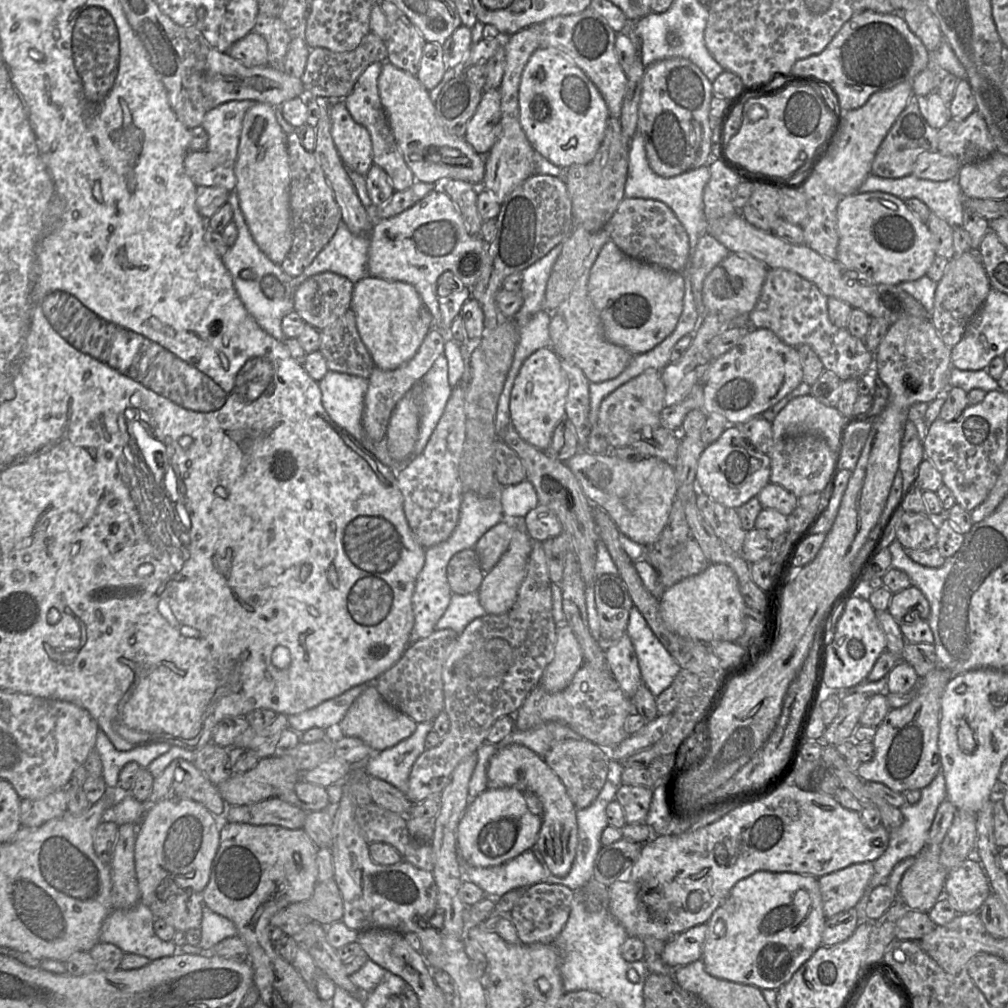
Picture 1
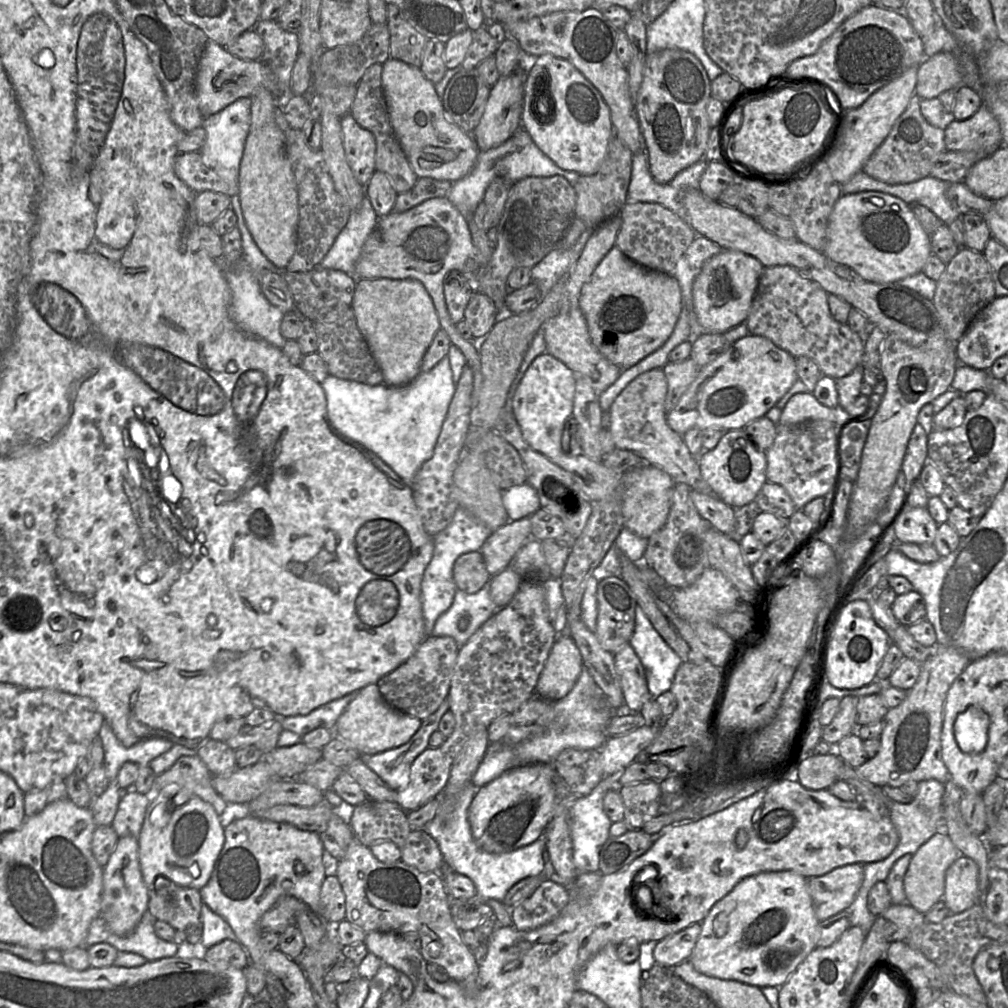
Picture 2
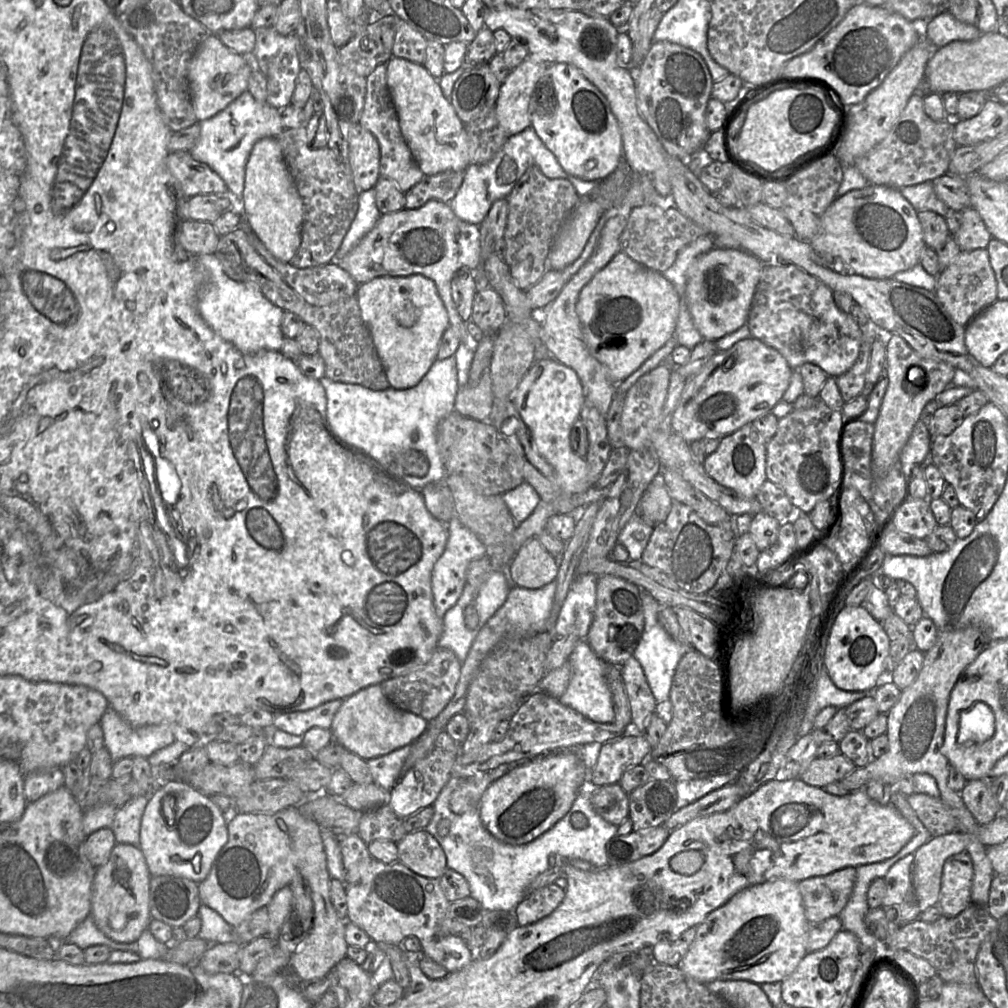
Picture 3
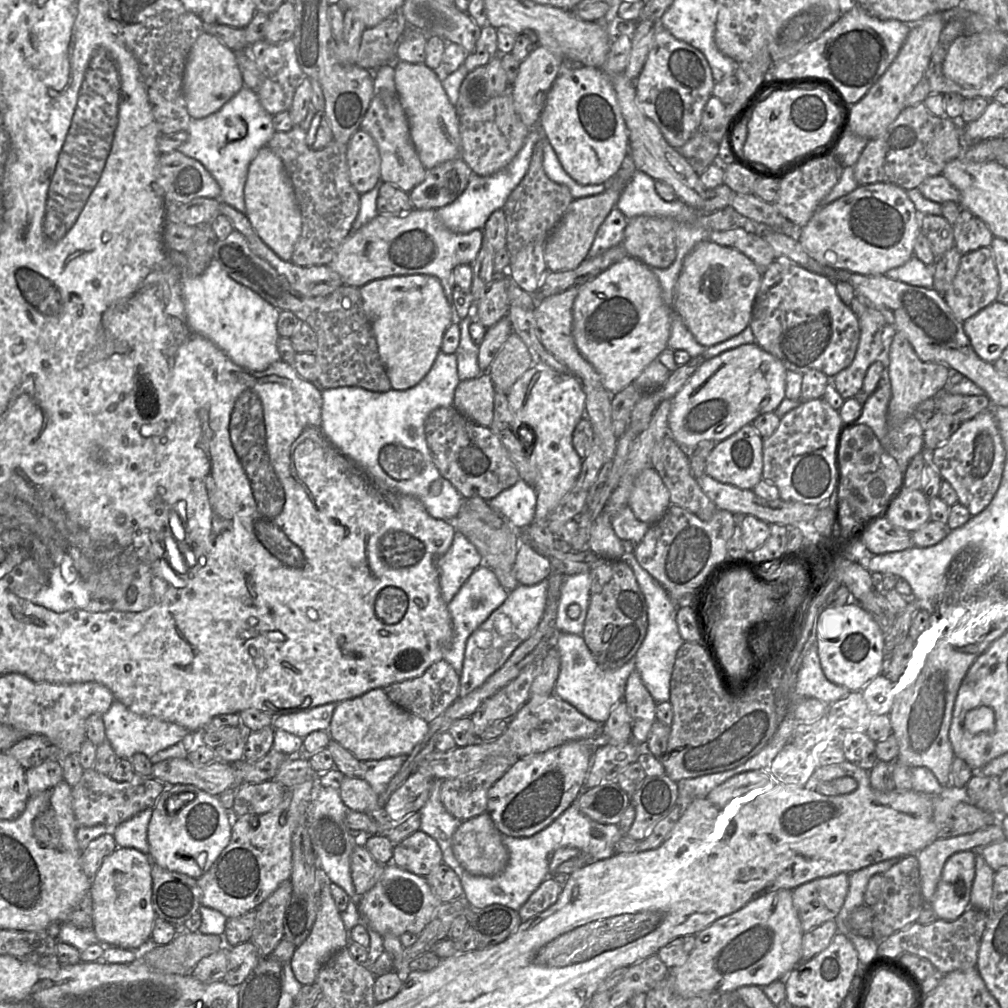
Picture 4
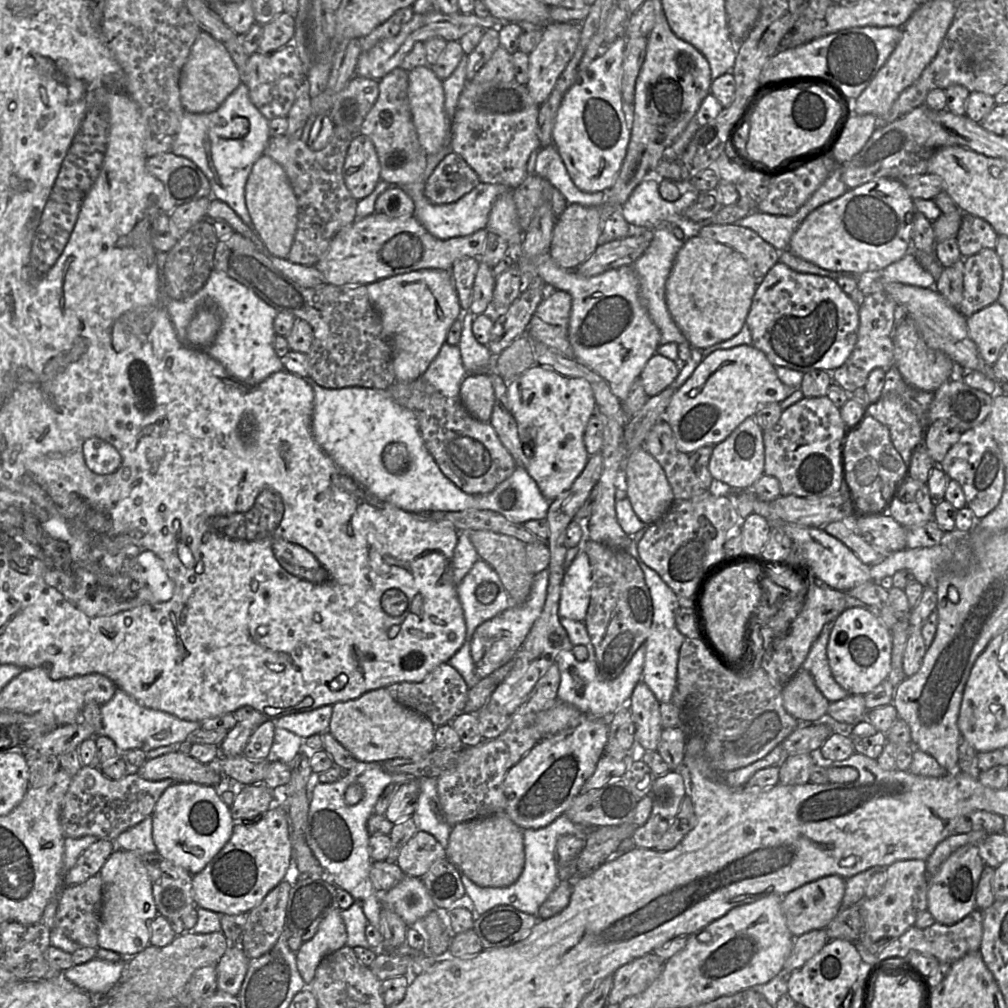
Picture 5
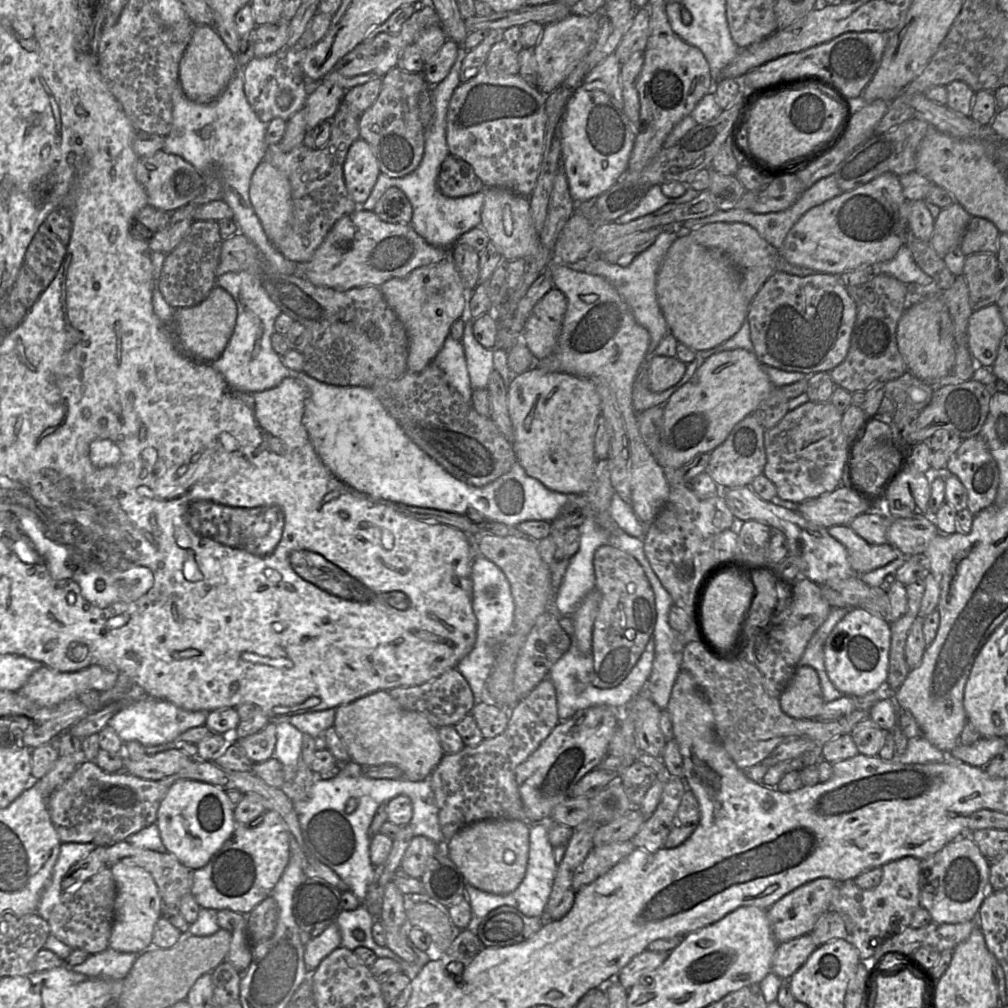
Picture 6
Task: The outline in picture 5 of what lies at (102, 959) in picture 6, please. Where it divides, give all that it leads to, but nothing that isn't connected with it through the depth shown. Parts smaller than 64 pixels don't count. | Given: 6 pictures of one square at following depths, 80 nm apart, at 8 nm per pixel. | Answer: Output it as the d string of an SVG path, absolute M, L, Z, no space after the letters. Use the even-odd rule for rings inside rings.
M100 958L79 965L73 965L63 972L65 978L93 997L110 993L118 984L125 961L107 961Z

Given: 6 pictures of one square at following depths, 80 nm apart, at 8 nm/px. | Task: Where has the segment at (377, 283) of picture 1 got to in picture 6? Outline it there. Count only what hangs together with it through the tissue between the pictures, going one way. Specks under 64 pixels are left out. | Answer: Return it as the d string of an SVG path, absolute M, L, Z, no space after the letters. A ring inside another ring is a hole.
M449 257L417 268L405 277L386 281L379 288L407 332L407 371L422 371L442 348L452 324L467 314L465 290L453 260Z

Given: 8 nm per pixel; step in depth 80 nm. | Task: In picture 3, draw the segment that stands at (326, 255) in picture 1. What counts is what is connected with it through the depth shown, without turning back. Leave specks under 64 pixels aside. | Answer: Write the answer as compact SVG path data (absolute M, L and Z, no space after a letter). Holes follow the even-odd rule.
M368 189L358 194L358 209L333 262L344 258L377 223L380 212L376 207L375 191Z

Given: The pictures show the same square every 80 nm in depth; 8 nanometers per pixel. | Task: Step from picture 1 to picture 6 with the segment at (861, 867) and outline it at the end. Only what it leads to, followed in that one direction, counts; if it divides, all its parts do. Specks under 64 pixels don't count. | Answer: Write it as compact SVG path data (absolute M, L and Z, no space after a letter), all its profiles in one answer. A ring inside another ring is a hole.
M818 878L783 896L767 910L773 937L778 944L810 934L818 919L830 910L830 901L838 883L830 878Z

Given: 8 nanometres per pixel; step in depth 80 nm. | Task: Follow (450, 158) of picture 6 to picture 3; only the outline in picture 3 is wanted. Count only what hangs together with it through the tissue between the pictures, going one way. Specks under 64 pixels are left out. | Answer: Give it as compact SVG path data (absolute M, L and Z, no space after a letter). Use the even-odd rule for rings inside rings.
M445 171L424 178L405 193L404 209L417 209L431 200L450 203L457 194L465 171Z

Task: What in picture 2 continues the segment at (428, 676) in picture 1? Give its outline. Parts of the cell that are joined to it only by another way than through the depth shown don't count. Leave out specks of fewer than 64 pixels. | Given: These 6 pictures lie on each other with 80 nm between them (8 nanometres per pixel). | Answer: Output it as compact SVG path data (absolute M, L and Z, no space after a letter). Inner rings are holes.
M426 636L410 658L377 682L385 702L421 721L427 719L448 696L459 648L450 636Z

